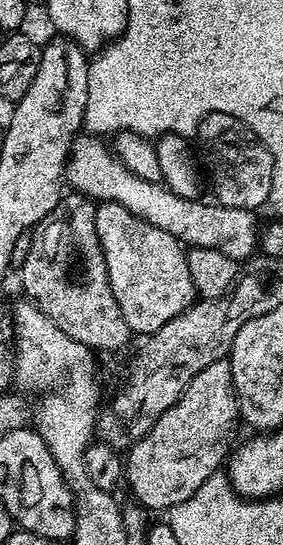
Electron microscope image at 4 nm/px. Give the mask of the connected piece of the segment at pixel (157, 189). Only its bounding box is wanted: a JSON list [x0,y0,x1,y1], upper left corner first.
[65,134,261,262]

